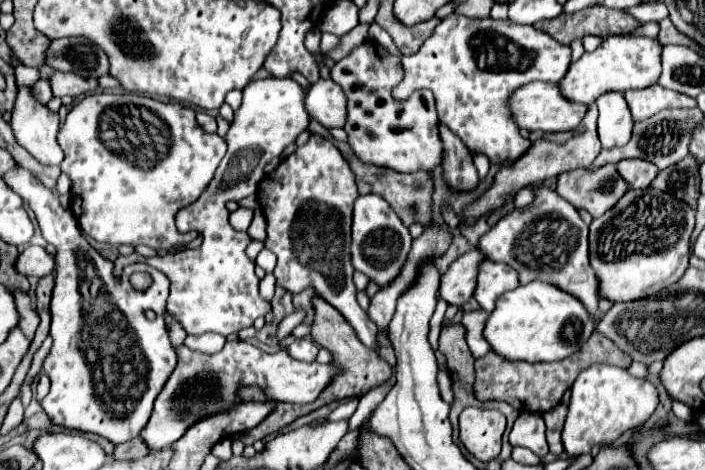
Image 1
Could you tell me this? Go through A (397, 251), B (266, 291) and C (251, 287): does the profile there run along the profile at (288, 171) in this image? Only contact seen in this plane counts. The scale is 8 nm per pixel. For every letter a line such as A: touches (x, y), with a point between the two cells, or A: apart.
A: touches (350, 234)
B: touches (275, 278)
C: touches (259, 182)

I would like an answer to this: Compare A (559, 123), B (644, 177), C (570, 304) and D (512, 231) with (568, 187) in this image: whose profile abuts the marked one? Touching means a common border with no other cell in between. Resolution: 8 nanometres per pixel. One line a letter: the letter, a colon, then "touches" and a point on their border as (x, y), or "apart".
A: apart
B: touches (622, 175)
C: apart
D: touches (566, 200)

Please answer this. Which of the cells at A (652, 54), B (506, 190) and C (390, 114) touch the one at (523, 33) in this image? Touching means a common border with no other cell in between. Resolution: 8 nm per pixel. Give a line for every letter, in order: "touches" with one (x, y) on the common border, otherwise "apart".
A: touches (565, 72)
B: touches (519, 157)
C: touches (404, 77)

